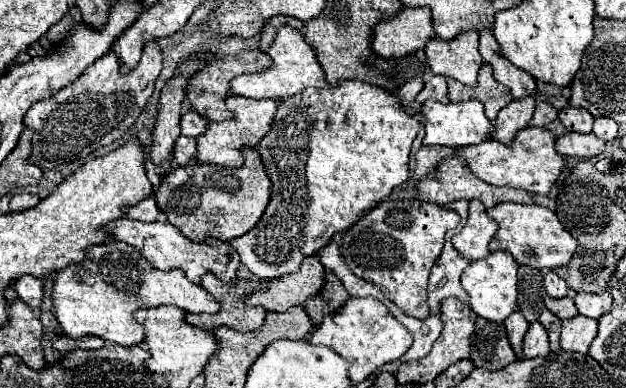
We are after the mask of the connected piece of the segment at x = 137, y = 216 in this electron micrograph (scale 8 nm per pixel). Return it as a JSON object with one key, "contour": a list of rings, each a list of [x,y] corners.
{"contour":[[[153,196],[133,204],[133,206],[127,206],[125,208],[125,216],[131,218],[131,220],[141,220],[141,222],[155,222],[157,220],[157,202]]]}

